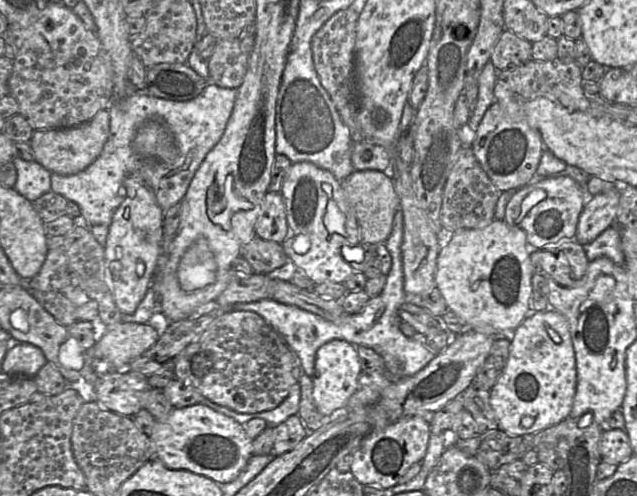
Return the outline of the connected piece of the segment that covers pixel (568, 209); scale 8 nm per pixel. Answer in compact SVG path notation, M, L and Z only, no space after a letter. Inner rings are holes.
M557 175L545 177L517 189L505 208L505 221L521 228L526 233L527 242L537 248L555 245L565 240L575 240L580 213L585 205L587 194L571 177Z

